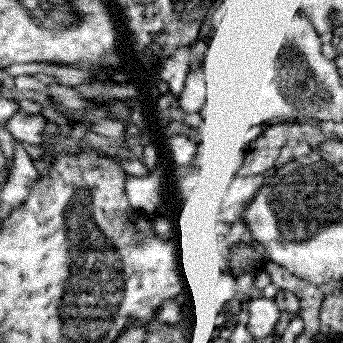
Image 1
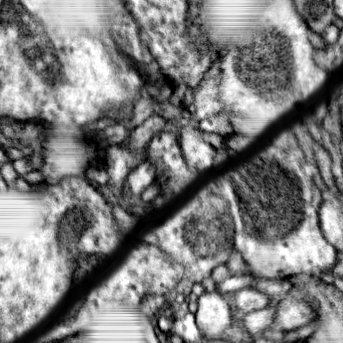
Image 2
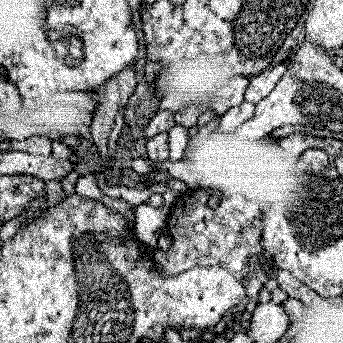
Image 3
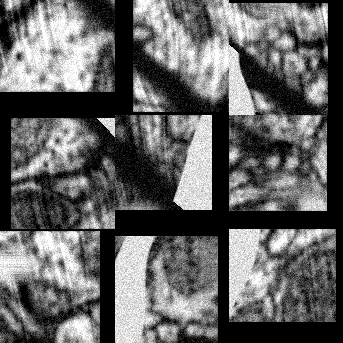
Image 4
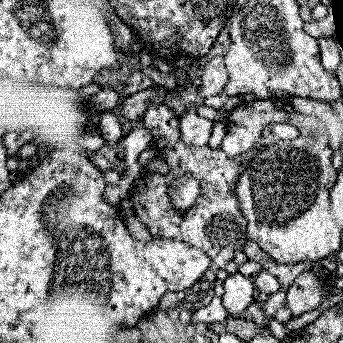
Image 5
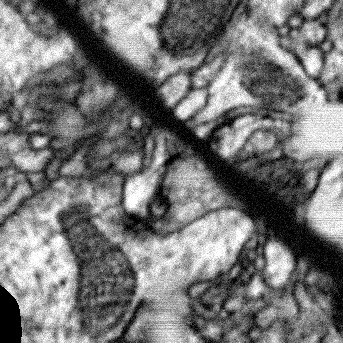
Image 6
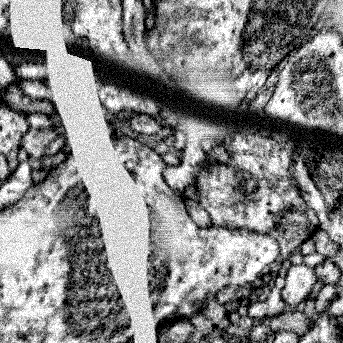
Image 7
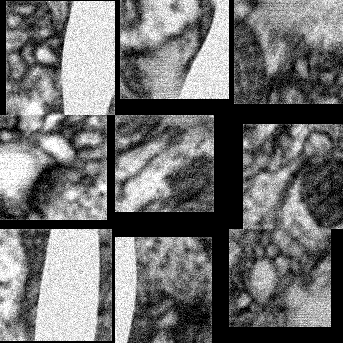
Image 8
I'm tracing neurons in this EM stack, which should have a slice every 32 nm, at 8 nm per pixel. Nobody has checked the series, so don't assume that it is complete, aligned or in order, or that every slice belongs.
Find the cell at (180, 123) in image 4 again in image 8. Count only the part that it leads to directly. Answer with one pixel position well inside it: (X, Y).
(86, 140)

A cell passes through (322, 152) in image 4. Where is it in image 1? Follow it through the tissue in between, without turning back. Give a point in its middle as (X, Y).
(196, 85)

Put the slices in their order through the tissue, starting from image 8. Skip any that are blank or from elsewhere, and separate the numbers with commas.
8, 3, 6, 1, 7, 5, 2, 4

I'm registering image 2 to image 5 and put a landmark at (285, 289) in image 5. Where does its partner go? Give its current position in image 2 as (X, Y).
(274, 304)

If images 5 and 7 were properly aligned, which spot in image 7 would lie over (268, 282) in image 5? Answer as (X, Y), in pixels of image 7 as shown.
(332, 274)

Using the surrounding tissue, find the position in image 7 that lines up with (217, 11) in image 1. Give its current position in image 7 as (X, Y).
(291, 62)

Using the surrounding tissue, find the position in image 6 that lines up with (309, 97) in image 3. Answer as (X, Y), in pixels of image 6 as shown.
(257, 79)

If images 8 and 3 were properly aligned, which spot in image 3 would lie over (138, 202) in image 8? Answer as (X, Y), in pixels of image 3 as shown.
(268, 125)

